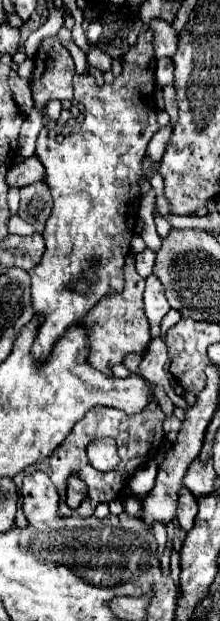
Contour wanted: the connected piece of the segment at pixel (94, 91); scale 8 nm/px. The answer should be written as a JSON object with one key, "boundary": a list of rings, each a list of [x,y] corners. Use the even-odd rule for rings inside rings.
{"boundary":[[[146,29],[138,35],[136,45],[128,49],[124,55],[124,67],[118,77],[110,85],[98,85],[92,75],[76,75],[74,77],[74,89],[76,89],[76,101],[84,105],[84,121],[78,133],[72,133],[64,137],[60,143],[54,143],[52,147],[38,147],[36,157],[44,165],[44,179],[50,185],[54,209],[44,229],[44,241],[46,251],[38,267],[30,271],[32,277],[32,305],[36,315],[44,315],[44,323],[38,329],[38,337],[32,345],[32,355],[36,361],[44,361],[50,353],[52,343],[74,323],[80,323],[82,317],[94,307],[104,295],[108,293],[120,293],[124,287],[122,267],[124,259],[130,253],[130,239],[134,237],[134,225],[138,219],[138,205],[140,205],[140,179],[144,177],[142,171],[142,159],[146,153],[146,147],[154,133],[160,129],[156,123],[156,103],[148,101],[154,99],[156,89],[156,57],[152,49],[152,37],[154,31]],[[88,259],[98,259],[100,265],[94,269],[98,275],[98,283],[90,283],[90,289],[86,295],[74,293],[72,289],[66,289],[66,283],[74,283],[76,279],[82,279],[82,271],[90,267]]]}

